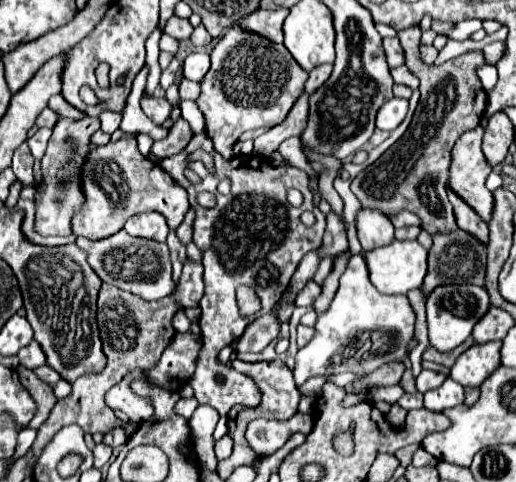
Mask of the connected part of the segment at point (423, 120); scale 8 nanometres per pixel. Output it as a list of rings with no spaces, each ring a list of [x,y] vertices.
[[[408,28],[398,32],[398,38],[402,42],[404,54],[406,54],[406,66],[412,70],[412,74],[420,80],[420,102],[418,108],[414,112],[412,124],[406,130],[406,134],[394,144],[390,146],[390,150],[386,150],[386,154],[382,154],[382,158],[378,158],[374,162],[374,166],[368,166],[366,170],[362,170],[354,180],[352,180],[352,192],[356,194],[356,198],[360,200],[362,208],[374,208],[374,210],[382,210],[382,214],[396,214],[400,210],[410,210],[414,214],[418,214],[422,218],[422,228],[426,232],[446,232],[446,230],[456,230],[456,222],[454,222],[454,214],[452,214],[452,204],[446,196],[446,184],[448,184],[448,168],[450,168],[450,150],[454,146],[454,142],[466,132],[466,130],[474,130],[480,120],[482,114],[486,110],[486,92],[482,88],[482,82],[478,78],[478,68],[482,68],[486,64],[486,60],[482,58],[482,52],[466,52],[450,62],[446,62],[444,66],[426,66],[420,62],[420,54],[418,54],[418,44],[420,44],[420,28]]]

